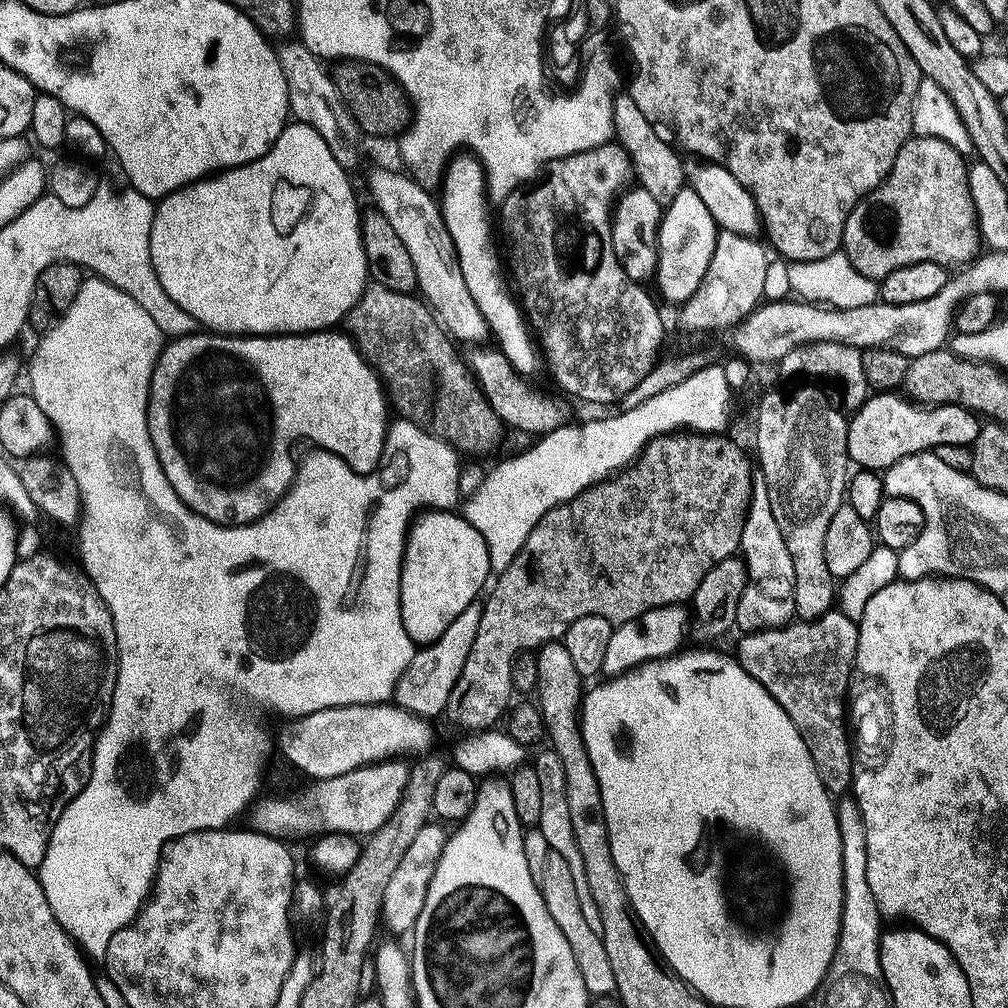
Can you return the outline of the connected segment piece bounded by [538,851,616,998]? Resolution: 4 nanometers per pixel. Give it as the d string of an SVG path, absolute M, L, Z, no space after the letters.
M552 852L549 865L546 866L546 878L540 880L539 885L544 894L546 910L554 922L558 922L558 930L566 934L566 942L570 942L570 950L574 950L574 962L578 962L578 970L582 970L582 980L586 982L589 997L608 998L616 992L614 966L610 966L610 957L606 955L603 936L594 934L582 910L582 898L578 898L578 885L574 882L574 874L566 863L562 854Z

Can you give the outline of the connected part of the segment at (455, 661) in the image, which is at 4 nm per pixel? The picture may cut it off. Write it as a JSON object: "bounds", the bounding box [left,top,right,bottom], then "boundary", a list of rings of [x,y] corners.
{"bounds":[394,603,483,718],"boundary":[[[479,603],[470,605],[460,617],[438,638],[438,642],[421,647],[416,657],[410,662],[406,674],[398,682],[394,704],[411,715],[425,718],[443,717],[448,711],[450,694],[454,694],[454,686],[458,686],[458,678],[462,678],[462,670],[466,666],[466,658],[470,658],[470,650],[476,641],[480,629],[483,607]]]}

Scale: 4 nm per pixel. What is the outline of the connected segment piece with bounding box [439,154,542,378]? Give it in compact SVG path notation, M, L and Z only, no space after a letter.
M471 154L452 157L443 177L444 198L439 201L443 213L446 235L456 249L462 277L469 286L470 295L485 315L491 335L497 340L510 366L521 378L536 378L542 368L542 353L530 331L530 325L506 279L506 268L500 265L502 252L496 249L496 236L492 233L492 216L488 213L488 177L479 160Z

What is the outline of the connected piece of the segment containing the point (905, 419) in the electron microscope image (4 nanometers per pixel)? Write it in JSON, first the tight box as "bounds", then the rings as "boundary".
{"bounds":[848,394,982,474],"boundary":[[[872,394],[861,409],[851,417],[848,426],[848,459],[857,469],[883,474],[893,468],[902,458],[919,452],[935,452],[942,446],[971,448],[982,427],[981,417],[958,406],[929,408],[917,406],[900,394]]]}

